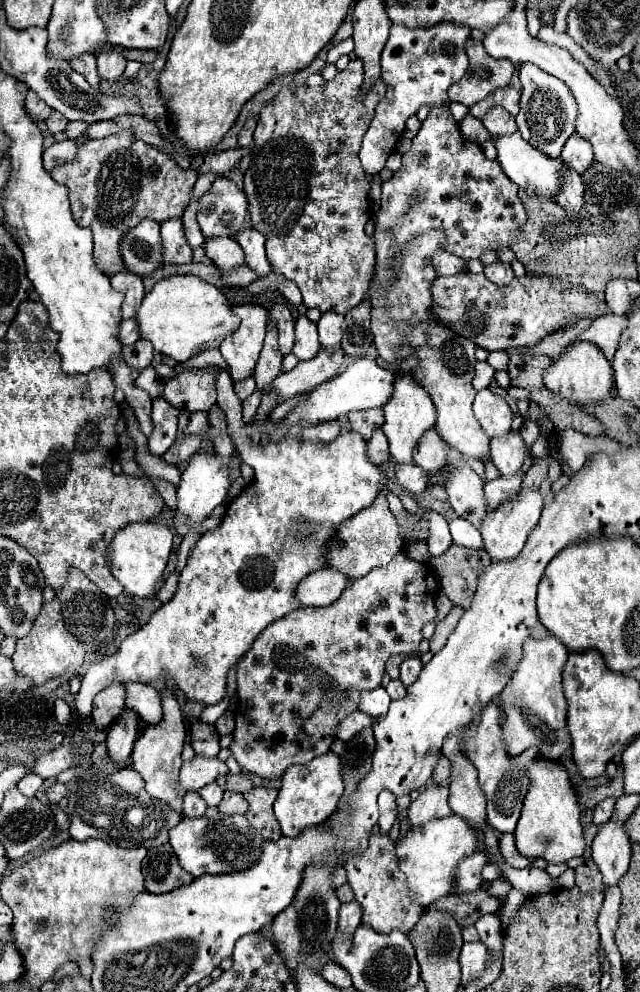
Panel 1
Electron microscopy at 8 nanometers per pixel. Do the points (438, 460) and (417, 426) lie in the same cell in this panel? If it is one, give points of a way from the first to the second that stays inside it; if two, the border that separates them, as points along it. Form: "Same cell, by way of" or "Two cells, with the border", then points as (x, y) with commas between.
Two cells, with the border (414, 463), (414, 451), (418, 446), (419, 440), (423, 437), (423, 434), (427, 432), (427, 430), (430, 430), (431, 428), (435, 427)

